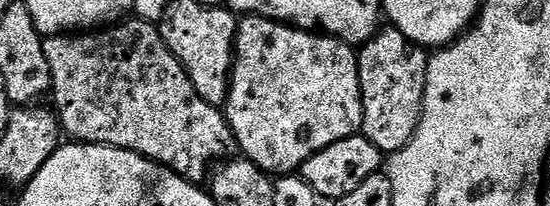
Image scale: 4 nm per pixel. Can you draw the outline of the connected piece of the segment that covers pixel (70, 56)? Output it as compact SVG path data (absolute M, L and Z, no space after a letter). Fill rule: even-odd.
M128 19L123 23L116 23L111 27L101 28L99 31L80 31L75 35L44 37L44 54L50 63L50 71L52 72L50 93L51 96L56 96L57 106L55 105L55 108L58 110L58 120L63 132L67 136L69 133L72 136L69 138L73 142L86 145L109 145L115 149L129 149L131 153L140 153L144 157L147 157L149 161L163 165L165 169L171 169L172 172L180 174L185 181L193 183L203 182L203 177L206 176L205 178L207 178L209 176L213 166L223 162L229 156L227 153L231 149L235 150L237 148L236 136L232 134L232 129L228 125L227 116L217 106L211 105L209 101L202 99L198 95L194 83L188 78L188 73L180 66L179 59L170 51L170 47L164 42L164 37L160 33L159 28L153 22Z

